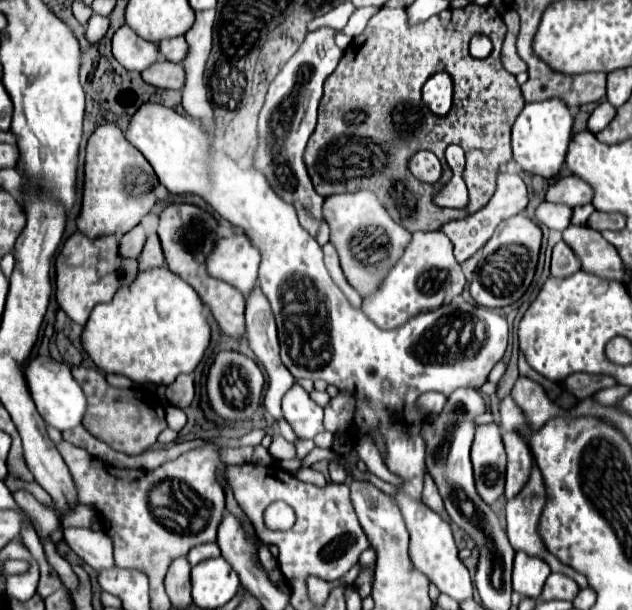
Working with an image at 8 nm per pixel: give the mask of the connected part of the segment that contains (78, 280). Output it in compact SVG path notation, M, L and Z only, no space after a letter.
M80 231L72 233L66 239L60 253L56 255L54 265L56 265L56 301L64 309L64 313L80 325L86 325L90 311L98 303L112 301L118 287L132 283L138 273L136 259L124 259L118 255L118 239L114 235L88 239Z

